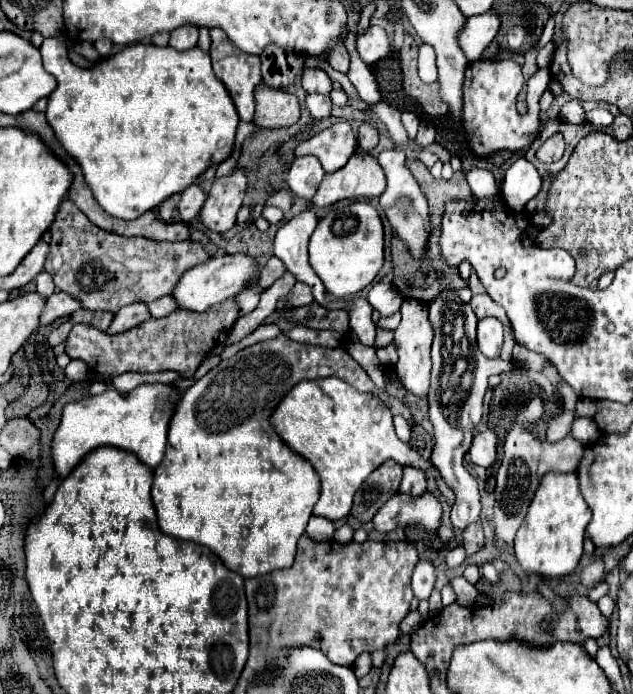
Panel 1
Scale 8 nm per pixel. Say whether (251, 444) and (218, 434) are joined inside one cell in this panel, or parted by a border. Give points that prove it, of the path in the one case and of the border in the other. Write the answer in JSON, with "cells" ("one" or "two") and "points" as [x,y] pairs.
{"cells":"one","points":[[236,438]]}

